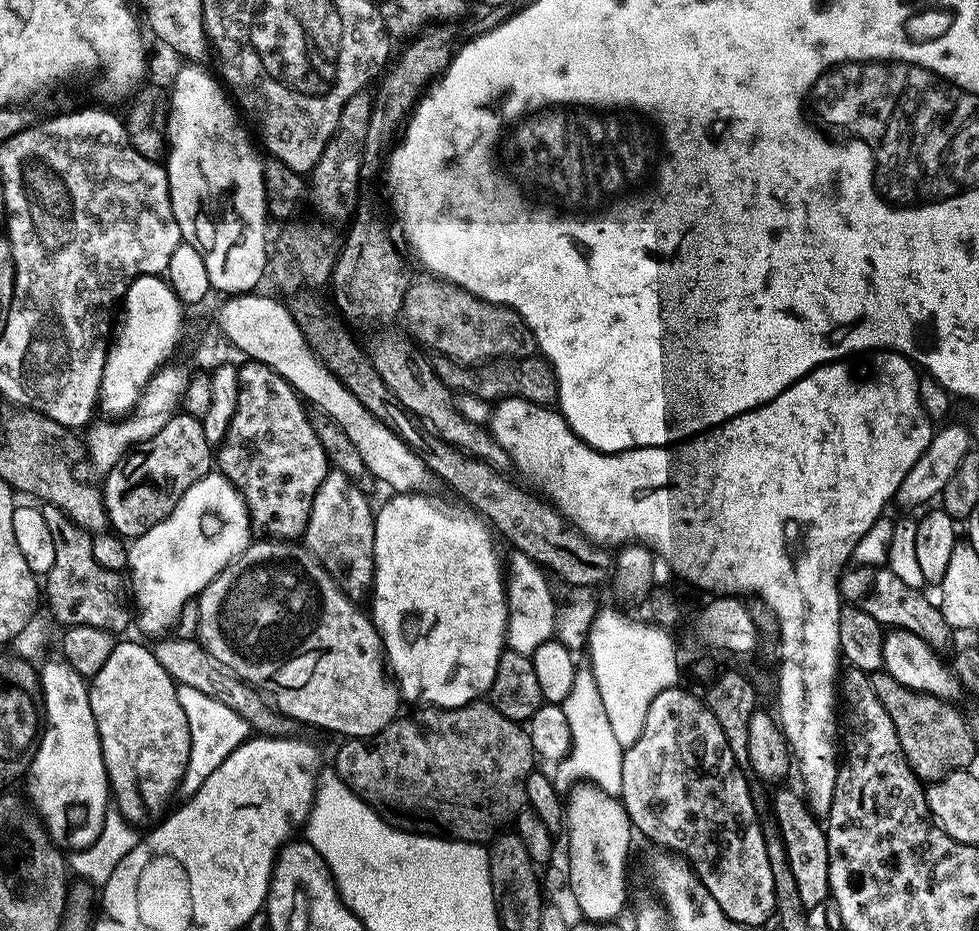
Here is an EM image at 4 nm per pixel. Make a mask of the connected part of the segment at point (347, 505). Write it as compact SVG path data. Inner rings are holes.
M330 470L314 494L308 525L302 540L312 557L334 578L334 582L353 602L372 590L374 566L374 508L360 493L361 485L346 474Z

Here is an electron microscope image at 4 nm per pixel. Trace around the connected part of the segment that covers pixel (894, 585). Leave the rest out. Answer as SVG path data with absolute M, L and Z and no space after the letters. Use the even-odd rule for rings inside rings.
M863 566L853 570L845 571L840 578L840 595L845 601L851 602L856 607L866 610L870 618L874 618L881 626L891 626L893 628L905 628L918 638L923 640L937 650L944 650L948 644L948 639L954 635L953 629L946 622L946 618L940 612L935 603L931 604L923 595L921 589L914 586L906 586L898 574L894 574L887 568L866 568Z

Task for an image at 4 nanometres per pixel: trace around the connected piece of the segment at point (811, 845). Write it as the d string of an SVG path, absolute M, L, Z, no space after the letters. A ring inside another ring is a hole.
M780 792L776 796L776 816L774 822L780 827L780 836L784 839L786 854L790 862L790 870L794 870L794 882L798 886L798 898L804 903L805 909L818 906L818 902L830 896L830 854L828 853L828 834L821 821L813 816L812 809L803 799L800 800L792 792Z

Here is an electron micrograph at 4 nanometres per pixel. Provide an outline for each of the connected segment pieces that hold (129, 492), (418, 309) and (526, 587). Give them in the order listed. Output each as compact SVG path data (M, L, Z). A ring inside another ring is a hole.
M177 414L149 440L129 451L103 477L102 499L108 512L111 531L117 536L135 538L146 534L150 526L162 522L174 510L180 496L214 468L214 448L206 442L197 417Z
M428 274L425 277L425 280L413 279L409 283L402 311L403 318L408 319L409 330L425 349L433 348L449 356L452 359L449 361L464 366L490 362L495 358L530 356L537 351L535 334L514 309L478 298L435 275Z
M518 551L511 553L512 557L506 560L506 599L508 601L508 626L506 629L506 644L513 652L525 654L534 653L538 646L553 639L556 631L557 600L552 598L552 590L548 586L545 569L533 562L526 554Z

